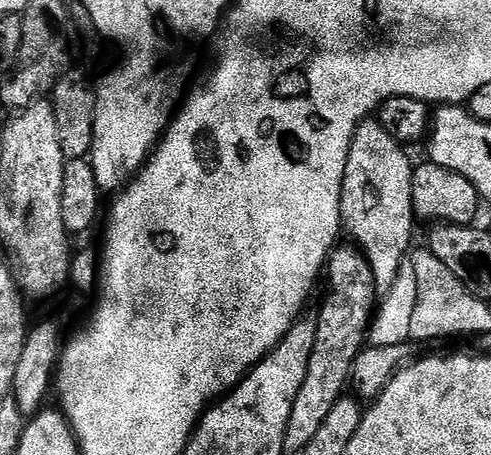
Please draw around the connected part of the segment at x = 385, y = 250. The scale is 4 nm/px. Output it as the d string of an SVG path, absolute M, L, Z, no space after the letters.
M367 119L359 125L354 133L354 138L348 151L348 163L344 167L344 183L342 184L342 202L340 211L342 212L342 224L351 242L368 259L368 263L374 271L374 282L379 287L390 287L395 279L400 267L408 259L411 252L410 244L414 241L414 221L416 214L414 211L414 170L415 166L410 165L406 158L407 150L401 141L392 139L388 131L376 119Z

